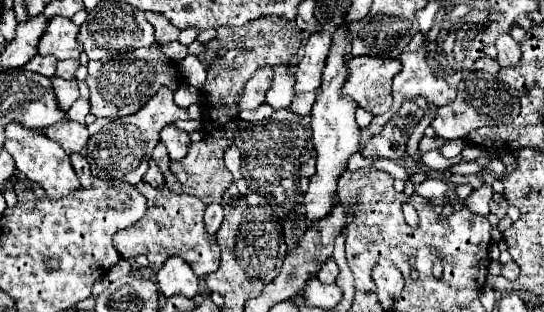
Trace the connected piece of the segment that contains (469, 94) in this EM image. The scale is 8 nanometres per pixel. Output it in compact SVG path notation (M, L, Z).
M470 69L462 73L456 99L450 105L438 109L436 119L432 121L432 129L442 139L466 139L472 129L490 125L494 119L514 119L516 113L520 113L520 97L516 89L498 81L496 75Z

